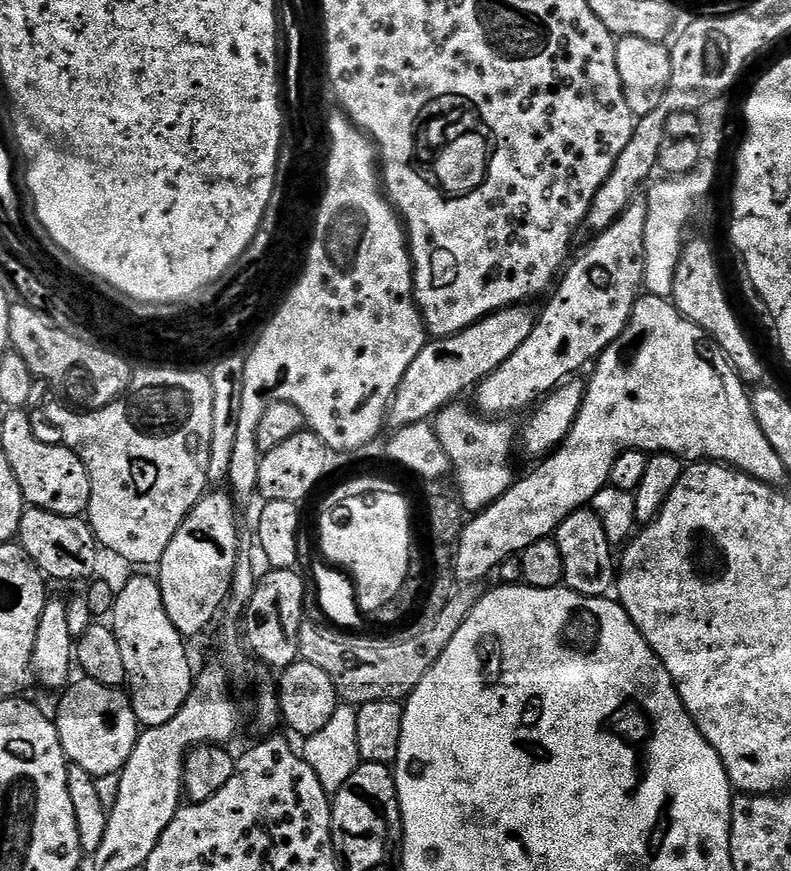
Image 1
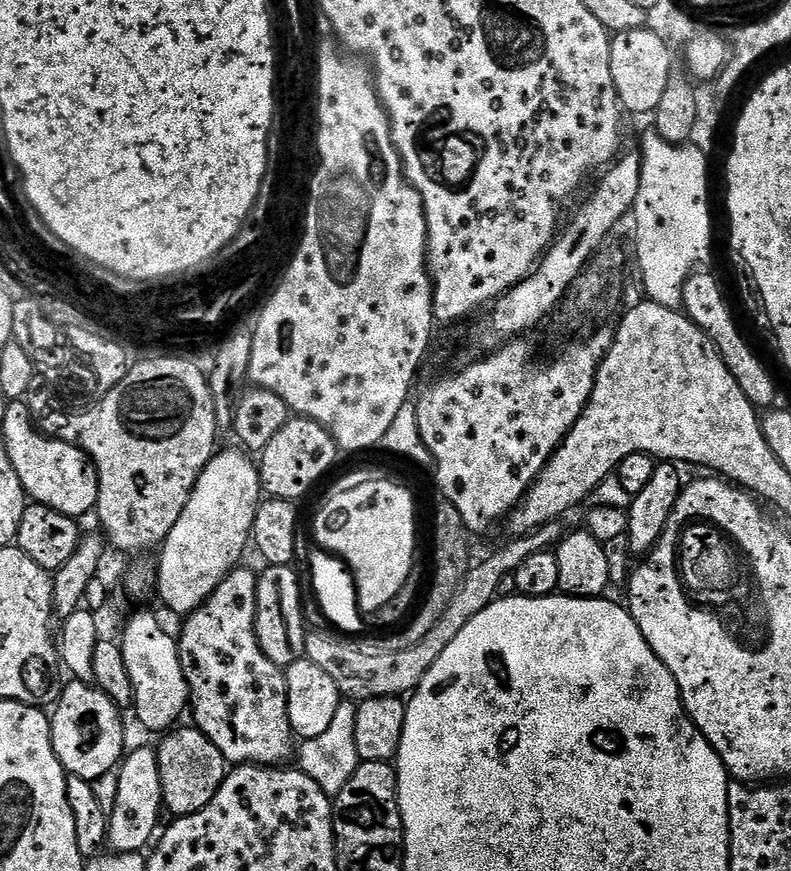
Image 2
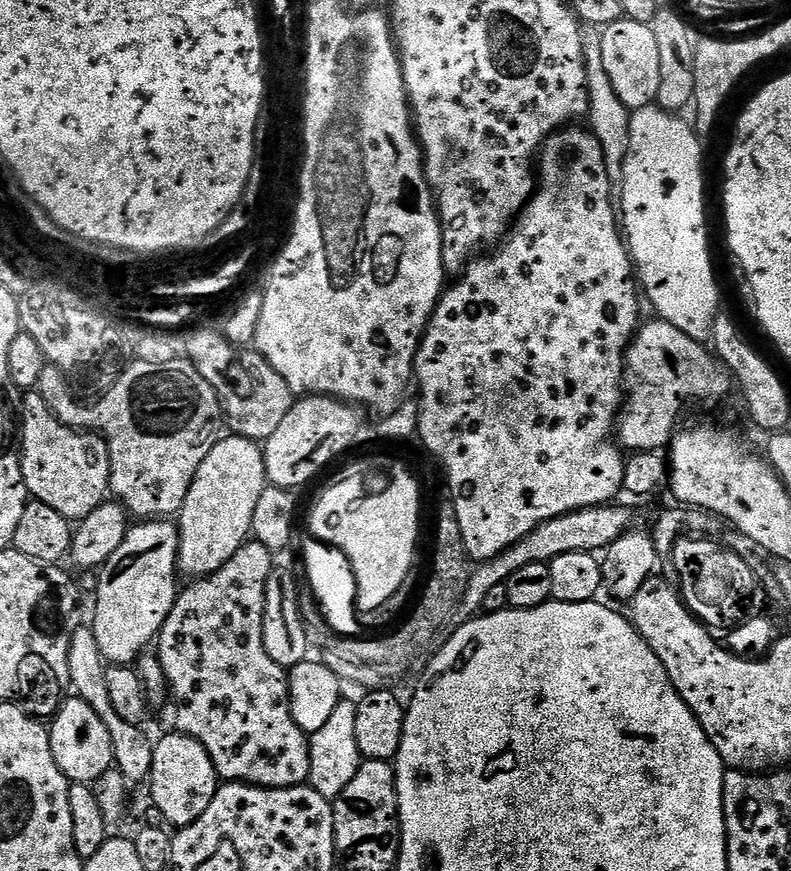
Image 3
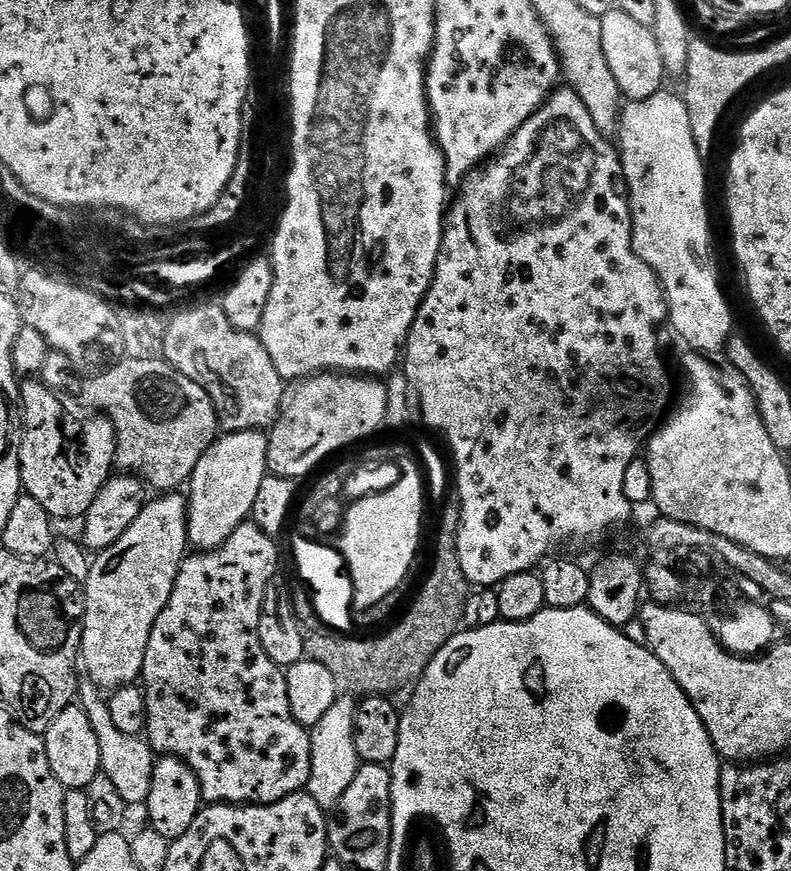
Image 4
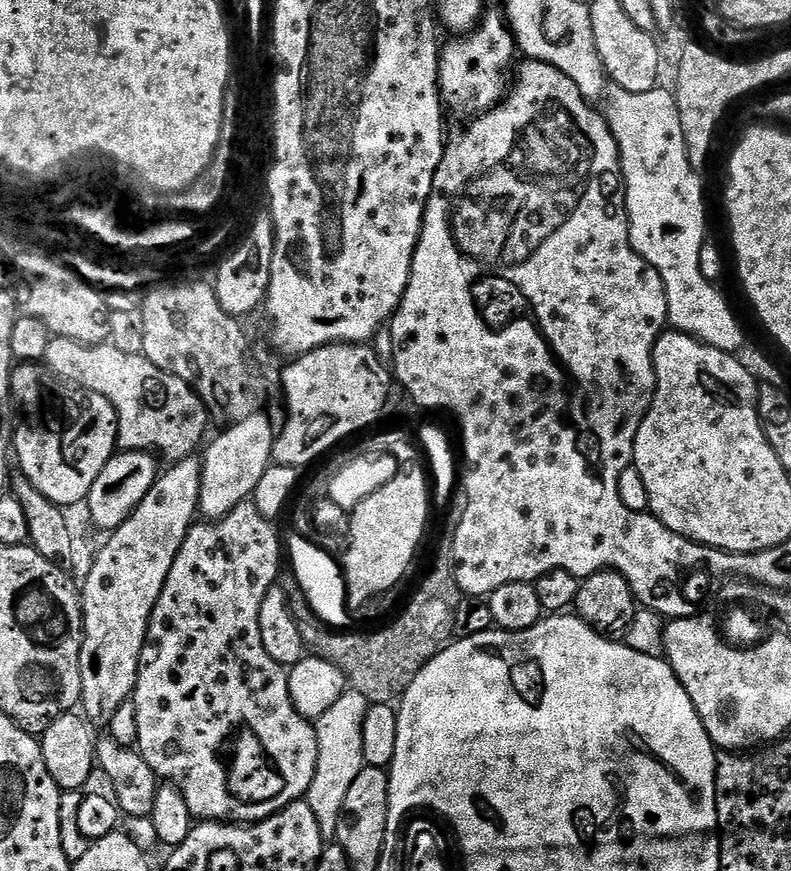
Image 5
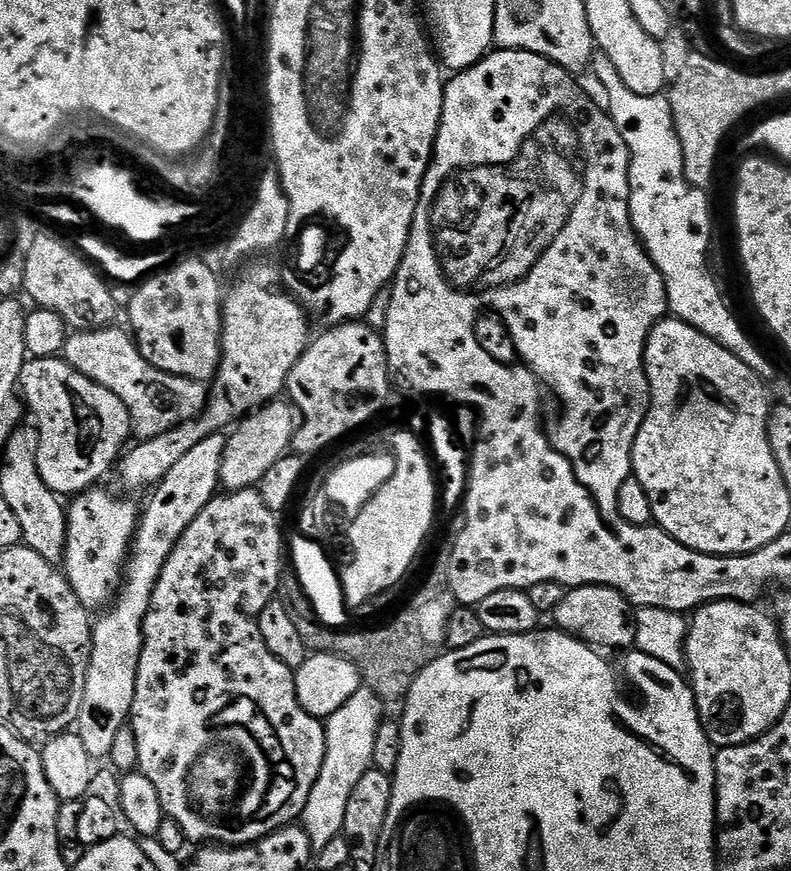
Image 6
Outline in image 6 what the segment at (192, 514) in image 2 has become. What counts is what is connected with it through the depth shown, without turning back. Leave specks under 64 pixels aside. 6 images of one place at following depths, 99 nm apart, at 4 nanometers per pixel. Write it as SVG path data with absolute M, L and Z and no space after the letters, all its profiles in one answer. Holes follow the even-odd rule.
M273 402L257 408L251 416L245 416L235 425L231 433L233 436L227 437L228 445L220 471L220 482L225 489L237 492L259 485L266 470L270 470L270 466L274 466L274 462L278 462L292 448L292 436L296 432L298 416L291 403L280 403Z

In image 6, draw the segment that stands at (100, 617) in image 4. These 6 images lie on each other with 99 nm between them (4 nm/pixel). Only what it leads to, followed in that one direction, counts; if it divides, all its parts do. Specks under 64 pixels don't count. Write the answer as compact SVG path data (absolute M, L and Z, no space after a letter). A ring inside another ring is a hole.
M220 434L202 438L202 442L198 442L194 450L189 450L174 465L174 470L170 470L170 474L155 485L148 505L145 508L143 505L139 513L136 536L132 539L132 550L128 554L120 591L101 615L105 616L100 621L97 619L92 626L92 653L86 674L86 690L82 694L82 710L74 731L82 738L82 746L86 746L86 754L90 754L93 761L107 758L118 730L129 723L134 706L138 662L144 645L144 619L150 610L162 566L166 566L174 546L178 546L178 538L186 534L186 526L190 526L190 522L194 522L194 518L198 518L212 497L217 495L227 445L227 439Z

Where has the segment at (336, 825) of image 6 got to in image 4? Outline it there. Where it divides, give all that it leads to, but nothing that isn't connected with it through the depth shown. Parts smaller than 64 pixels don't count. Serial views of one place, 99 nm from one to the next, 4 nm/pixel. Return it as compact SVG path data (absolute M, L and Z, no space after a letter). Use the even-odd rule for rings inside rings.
M347 694L341 695L326 710L322 722L318 722L310 730L312 738L312 757L310 758L310 778L306 789L309 796L325 810L335 810L342 794L346 794L350 782L354 782L354 774L358 774L362 763L354 744L354 718L357 701L351 700Z

